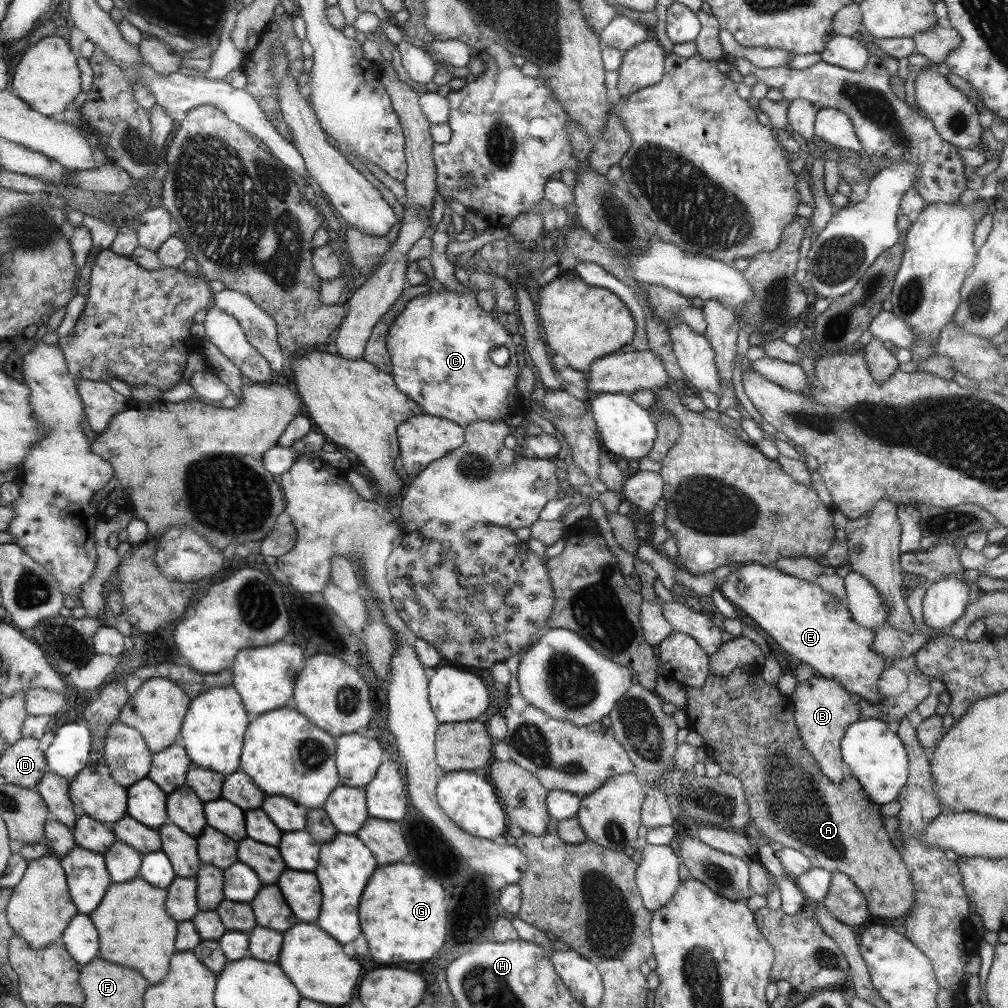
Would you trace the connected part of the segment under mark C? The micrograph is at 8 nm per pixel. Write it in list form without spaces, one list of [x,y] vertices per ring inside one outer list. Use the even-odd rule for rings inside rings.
[[[468,288],[463,294],[453,290],[431,289],[423,296],[417,296],[405,304],[405,308],[391,322],[385,338],[385,351],[391,362],[390,375],[393,384],[423,409],[423,414],[451,420],[464,425],[484,420],[502,421],[503,416],[521,414],[522,404],[517,398],[519,364],[515,356],[515,344],[511,336],[489,312],[485,312],[477,301],[477,293]],[[493,346],[505,346],[509,351],[509,362],[500,368],[489,358]]]

